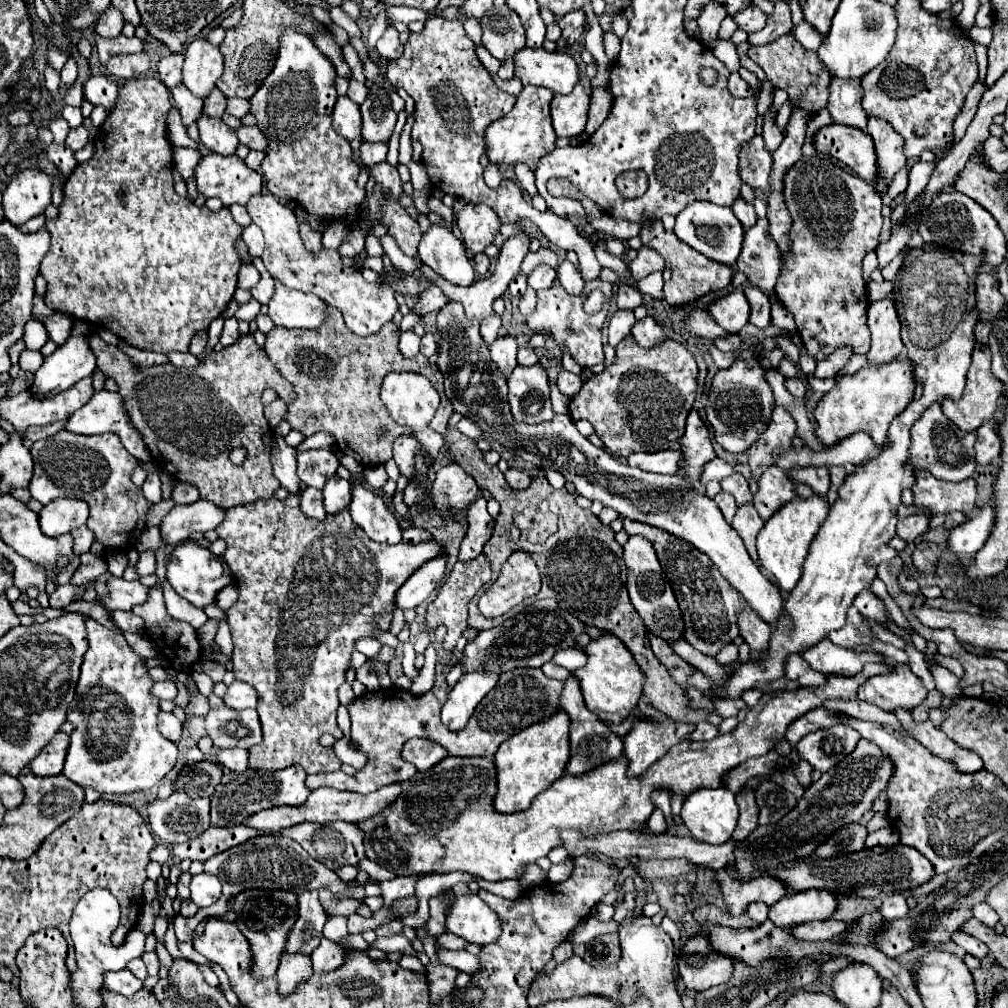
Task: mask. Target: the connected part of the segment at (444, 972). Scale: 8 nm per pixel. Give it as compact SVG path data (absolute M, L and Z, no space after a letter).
M427 965L427 983L431 987L431 999L441 999L443 995L449 995L455 987L455 979L461 971L447 965Z

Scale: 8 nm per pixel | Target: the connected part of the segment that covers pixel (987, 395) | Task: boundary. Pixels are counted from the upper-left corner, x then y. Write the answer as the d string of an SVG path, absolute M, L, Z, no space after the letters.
M975 343L975 349L973 349L973 363L971 363L971 371L967 375L967 385L965 385L965 391L959 399L943 399L943 413L963 431L977 431L977 427L981 423L985 423L987 419L993 419L995 411L997 411L997 405L999 405L999 399L1003 395L1003 383L999 379L993 377L991 373L991 351L985 343Z

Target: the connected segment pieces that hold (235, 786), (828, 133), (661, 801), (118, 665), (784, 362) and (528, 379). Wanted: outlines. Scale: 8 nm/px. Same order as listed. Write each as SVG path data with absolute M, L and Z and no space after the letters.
M291 765L283 771L255 771L247 769L245 773L229 773L223 775L219 787L215 789L215 795L211 797L211 825L215 827L235 827L243 823L243 819L251 817L257 811L263 811L265 807L279 805L291 805L297 807L305 803L305 799L311 795L311 789L305 785L307 773L299 765Z
M833 123L831 127L819 129L819 135L815 135L815 147L817 151L839 159L845 153L845 165L851 167L867 183L875 183L879 165L875 159L873 139L865 131Z
M655 791L655 795L651 799L653 799L655 807L659 807L665 813L667 825L672 828L674 822L671 814L671 793L669 791Z
M87 619L87 639L89 651L83 657L77 693L67 707L67 721L71 721L75 729L71 731L63 775L77 785L91 787L99 793L129 793L137 789L151 789L171 771L177 761L177 745L167 741L157 731L159 701L149 693L153 679L147 675L143 657L131 651L123 633L105 629L93 619Z
M787 357L785 359L781 359L781 363L775 367L785 379L791 379L791 377L797 377L797 373L799 373L799 367L797 367L797 363L793 363L793 361L789 361Z
M517 365L507 383L509 405L517 423L541 423L555 415L549 401L547 373L541 365Z

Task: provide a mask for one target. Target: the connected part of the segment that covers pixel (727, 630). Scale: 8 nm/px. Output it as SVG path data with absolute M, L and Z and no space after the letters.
M623 519L623 529L629 535L643 535L655 545L661 567L663 567L665 575L669 577L669 583L671 583L677 603L681 607L683 621L685 621L683 639L689 645L693 645L703 655L715 657L723 645L727 645L735 637L741 637L737 619L739 619L739 611L743 611L743 607L745 607L745 601L739 599L739 593L717 571L717 567L711 563L711 559L705 553L701 553L691 543L687 543L663 529L649 527L647 523L635 523L631 519Z

